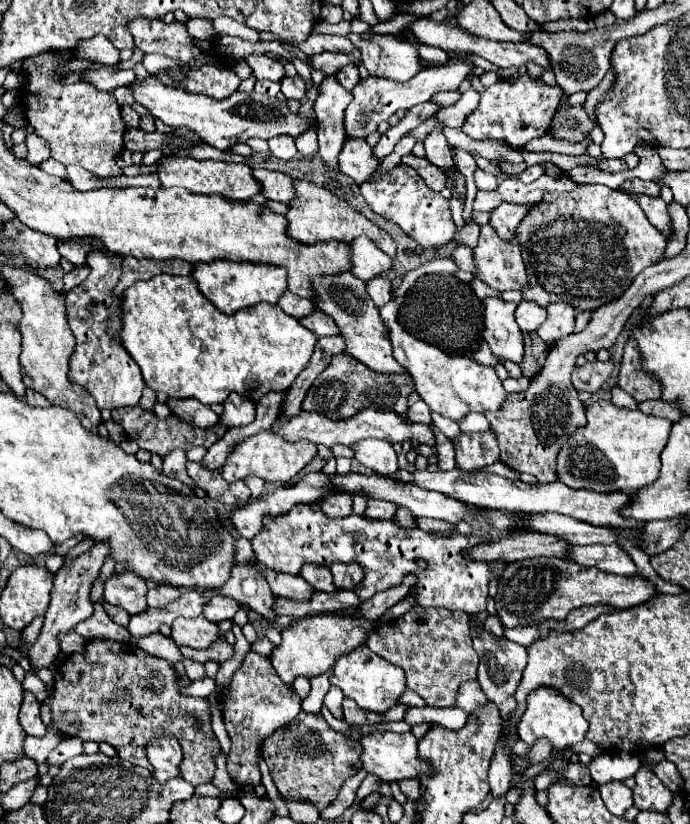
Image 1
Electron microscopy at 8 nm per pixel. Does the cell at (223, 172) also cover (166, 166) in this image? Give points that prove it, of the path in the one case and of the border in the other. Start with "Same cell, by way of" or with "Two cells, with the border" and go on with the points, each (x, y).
Same cell, by way of (213, 168)

